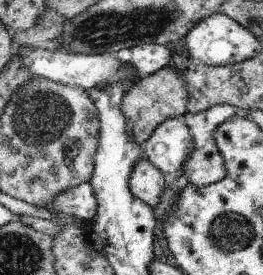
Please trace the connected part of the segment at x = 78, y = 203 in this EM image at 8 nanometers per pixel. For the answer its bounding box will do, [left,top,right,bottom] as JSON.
[48,182,96,223]

